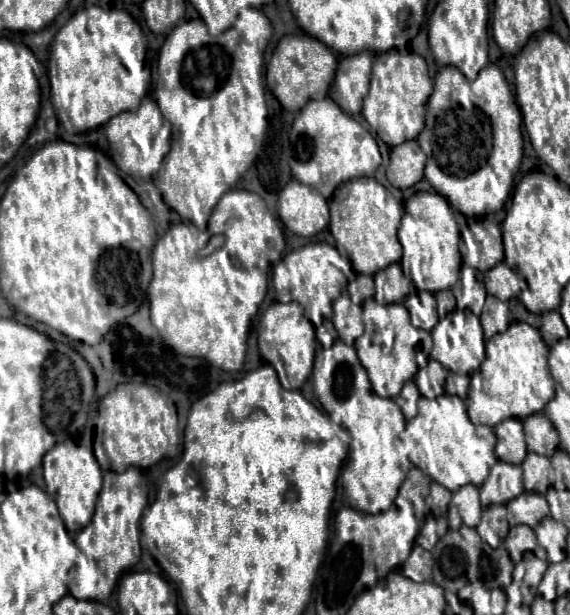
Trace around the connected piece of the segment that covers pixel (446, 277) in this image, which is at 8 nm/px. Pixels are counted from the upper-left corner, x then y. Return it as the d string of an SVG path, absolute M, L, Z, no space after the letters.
M419 191L419 193L415 193L415 195L413 195L413 197L411 197L411 199L409 199L407 203L405 203L405 215L403 215L403 219L401 219L401 227L399 227L399 229L401 229L401 237L399 237L399 241L401 241L401 246L403 250L403 254L399 263L403 273L411 278L413 284L415 283L414 286L418 291L431 291L431 293L437 293L437 291L443 291L443 289L451 289L451 287L453 287L453 285L455 285L455 283L459 281L459 269L461 269L462 266L468 265L475 269L479 267L479 261L481 261L481 245L479 245L479 241L475 239L473 231L469 229L469 219L479 219L479 218L466 217L459 212L452 210L452 207L449 205L448 201L445 201L445 197L441 197L439 193L429 193L429 191Z

